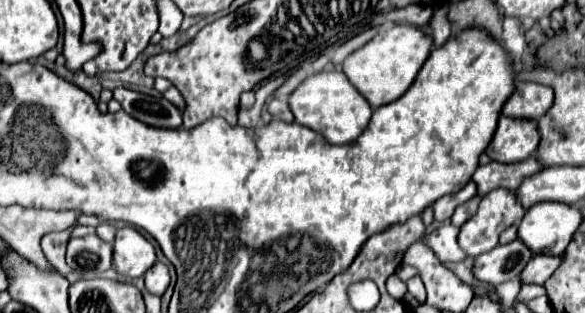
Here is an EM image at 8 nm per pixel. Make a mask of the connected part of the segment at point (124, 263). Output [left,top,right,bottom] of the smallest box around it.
[113,227,155,277]

